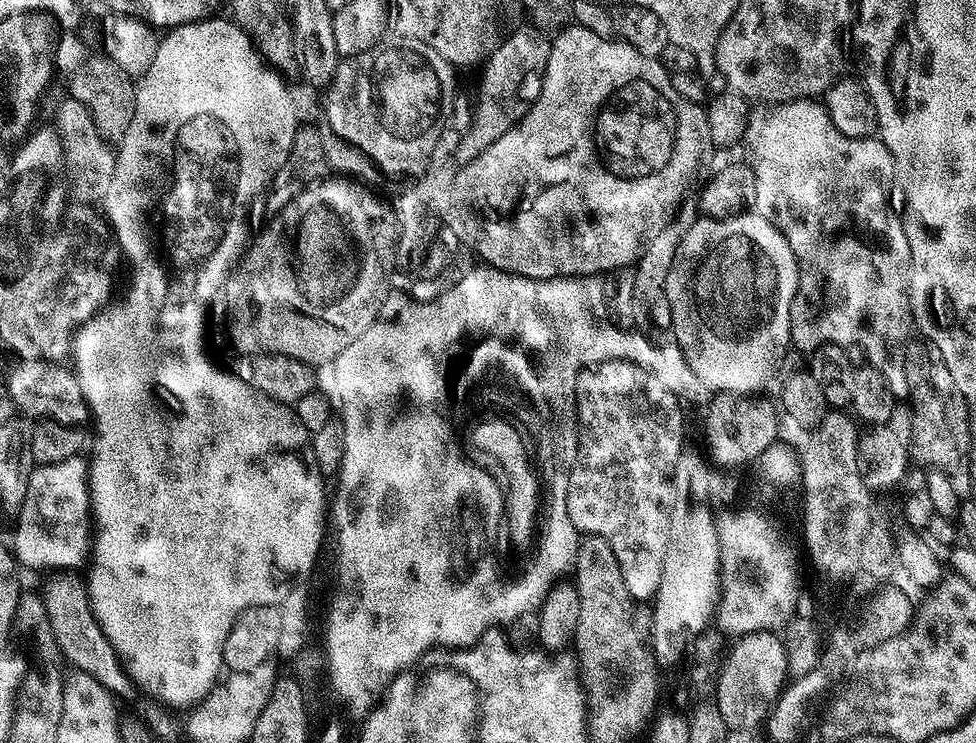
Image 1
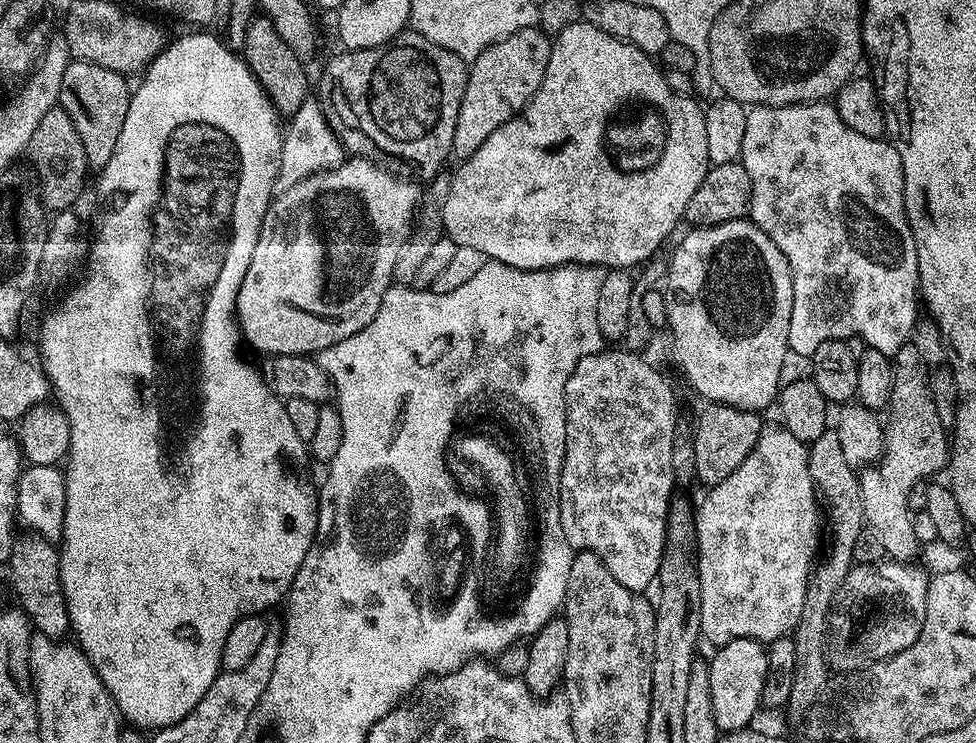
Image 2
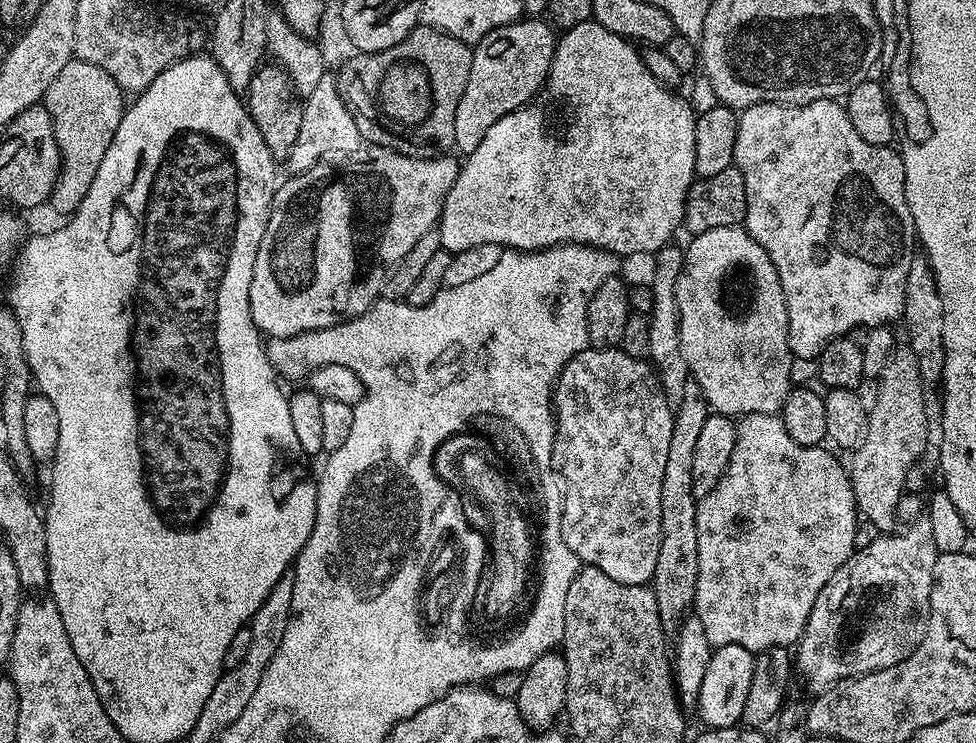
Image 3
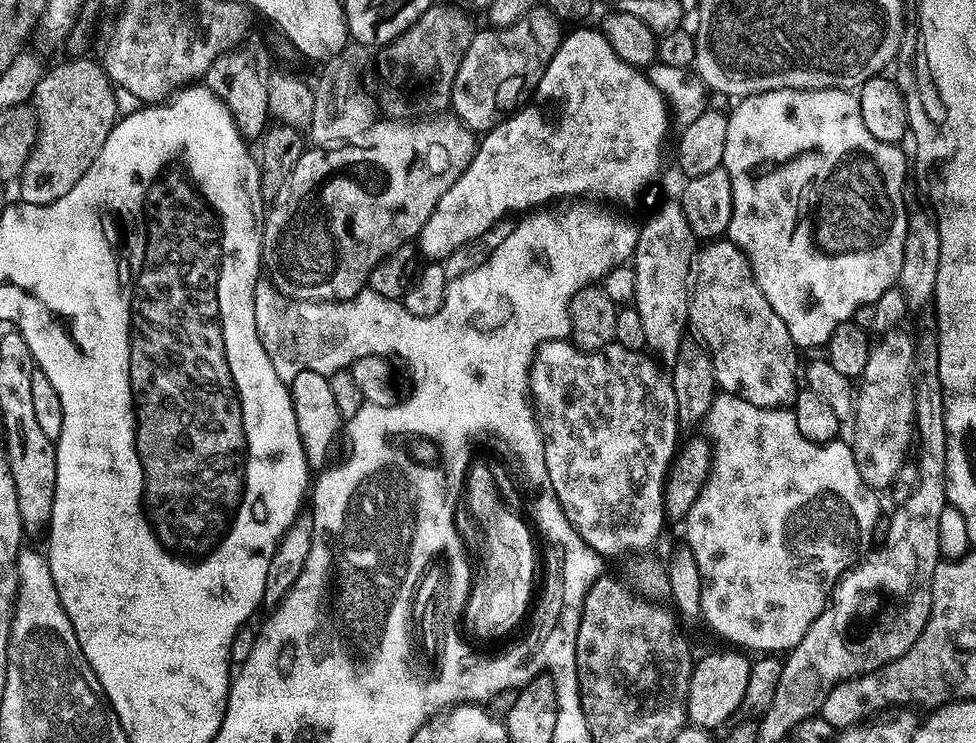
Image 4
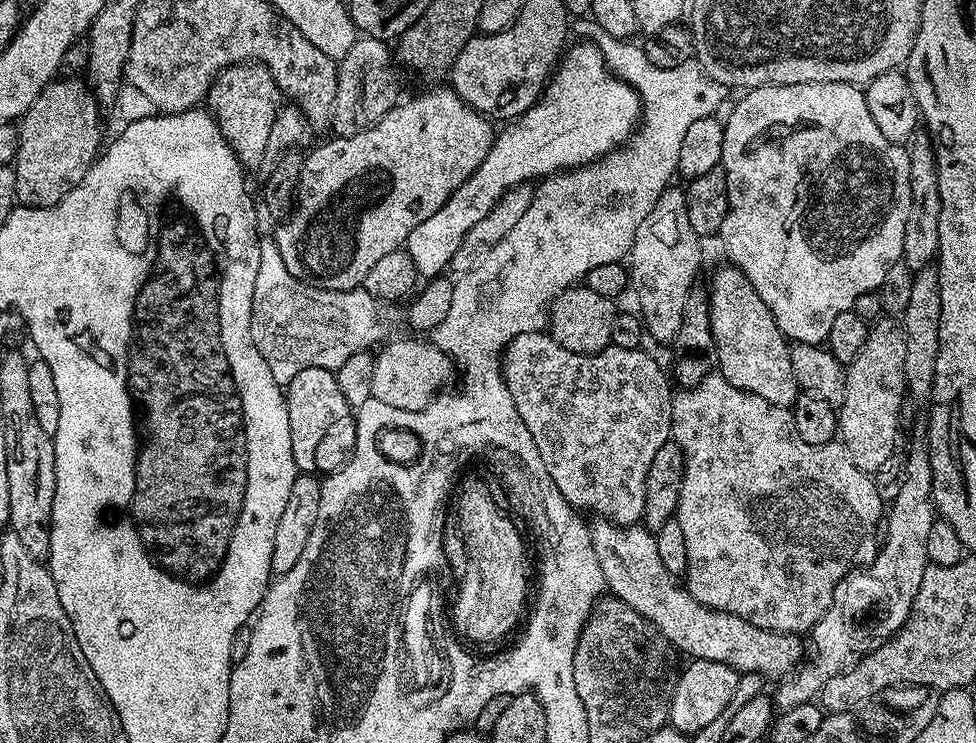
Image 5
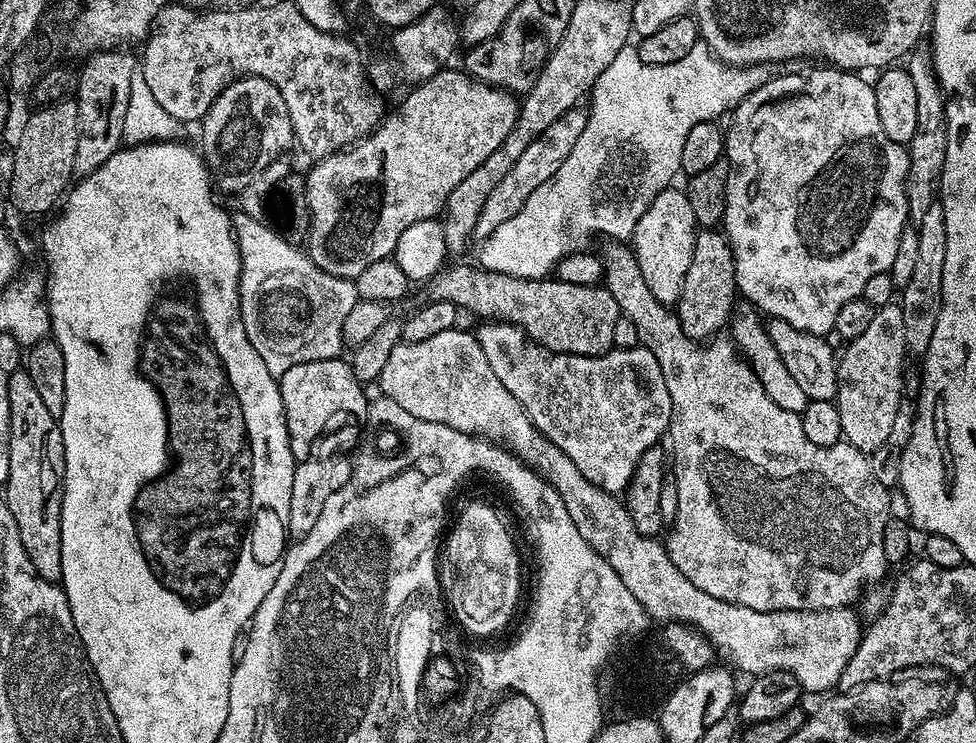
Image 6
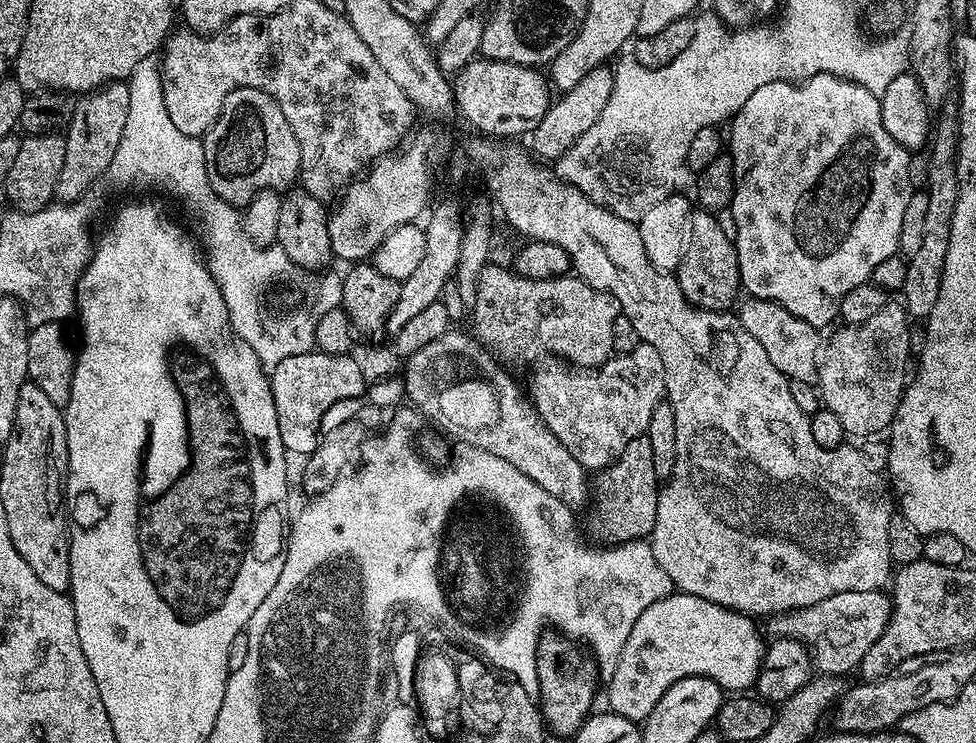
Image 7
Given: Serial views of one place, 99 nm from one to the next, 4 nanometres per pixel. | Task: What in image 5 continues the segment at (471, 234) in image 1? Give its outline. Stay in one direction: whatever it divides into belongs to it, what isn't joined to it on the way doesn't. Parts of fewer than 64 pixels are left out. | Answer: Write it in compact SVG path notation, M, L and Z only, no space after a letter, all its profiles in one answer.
M593 43L576 44L572 49L570 48L563 53L562 63L549 79L542 98L511 121L505 127L508 129L501 136L499 133L493 139L490 154L486 154L486 158L480 163L478 170L470 174L468 181L458 186L458 190L454 190L451 198L434 214L430 214L426 222L418 222L418 226L414 226L414 230L408 236L406 251L414 260L416 271L421 277L439 277L443 273L440 271L451 265L458 246L462 246L462 238L466 238L471 227L490 212L497 200L502 198L502 194L506 194L519 184L536 182L541 178L555 176L557 172L567 172L574 168L583 168L585 164L591 164L593 160L598 160L607 152L613 152L614 149L620 147L639 125L642 119L640 95L626 81L619 80L609 70L599 47Z

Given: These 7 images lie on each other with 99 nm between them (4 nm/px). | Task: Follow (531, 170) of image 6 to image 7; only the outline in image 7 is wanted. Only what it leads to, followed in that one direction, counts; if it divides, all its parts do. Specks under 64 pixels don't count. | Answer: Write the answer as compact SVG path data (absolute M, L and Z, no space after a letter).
M601 66L590 70L590 74L586 74L578 86L574 86L574 90L563 93L556 98L560 100L553 99L549 103L546 114L530 134L531 151L544 162L559 160L566 150L570 150L570 146L574 146L574 142L578 142L578 138L582 138L582 134L586 134L586 130L590 130L590 126L594 126L594 122L598 122L598 114L602 114L606 102L610 102L610 90L613 88L611 67Z

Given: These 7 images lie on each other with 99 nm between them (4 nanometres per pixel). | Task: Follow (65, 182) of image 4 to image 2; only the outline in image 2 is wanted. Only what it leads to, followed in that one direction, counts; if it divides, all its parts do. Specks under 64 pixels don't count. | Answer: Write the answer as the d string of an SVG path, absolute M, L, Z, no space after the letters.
M73 59L66 66L66 74L62 74L59 107L70 114L70 122L74 122L78 138L82 138L89 169L103 170L106 162L110 162L110 154L114 154L114 146L118 146L118 134L122 134L130 99L130 84L128 88L124 80L127 79L121 73L106 70L106 66L78 59Z

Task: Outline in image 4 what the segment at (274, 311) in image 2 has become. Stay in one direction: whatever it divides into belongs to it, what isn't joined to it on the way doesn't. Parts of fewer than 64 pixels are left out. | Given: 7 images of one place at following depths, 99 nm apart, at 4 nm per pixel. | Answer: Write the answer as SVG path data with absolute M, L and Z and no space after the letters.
M380 118L373 123L367 134L367 139L372 140L372 144L349 142L343 146L329 147L327 150L320 146L312 146L305 150L302 158L298 158L294 170L290 170L290 178L286 178L282 190L278 190L278 198L270 201L270 207L262 220L264 245L260 254L267 275L269 272L280 284L308 284L308 289L305 290L303 296L303 299L308 302L350 302L355 298L367 285L373 270L391 252L405 247L419 237L422 226L426 226L426 218L430 218L430 214L434 214L434 206L438 206L442 194L446 194L446 190L450 190L450 186L454 186L454 182L458 182L458 178L464 173L466 166L470 166L470 162L474 158L478 143L477 133L469 131L455 118L444 119L448 118L425 118L419 122L401 122Z

